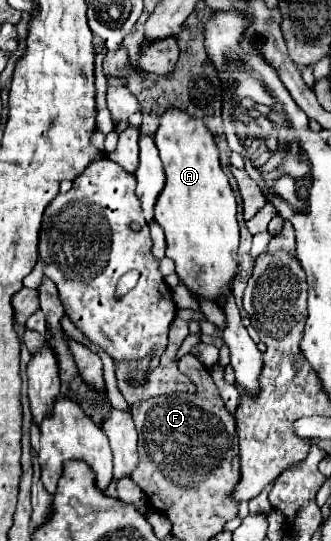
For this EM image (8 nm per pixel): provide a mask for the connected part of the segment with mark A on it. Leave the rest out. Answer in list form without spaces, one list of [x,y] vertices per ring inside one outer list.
[[[171,106],[159,116],[155,142],[149,134],[141,134],[139,148],[141,162],[135,172],[135,192],[141,198],[145,220],[153,220],[155,204],[155,220],[165,230],[167,256],[175,262],[177,276],[197,296],[217,300],[229,292],[229,284],[237,272],[239,226],[235,194],[231,190],[229,178],[219,164],[219,148],[215,144],[215,136],[209,132],[201,118],[195,118],[181,108]]]

